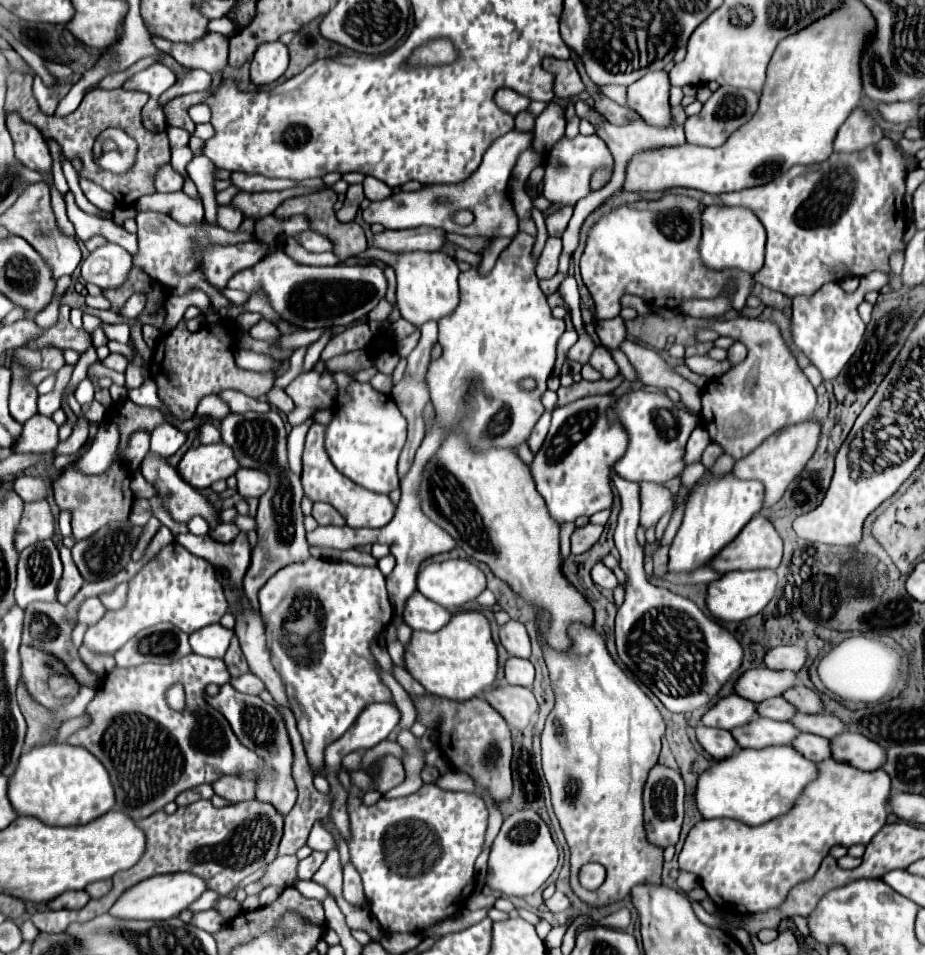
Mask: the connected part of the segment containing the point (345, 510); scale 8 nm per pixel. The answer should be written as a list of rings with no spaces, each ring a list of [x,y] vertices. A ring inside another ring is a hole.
[[[312,424],[306,436],[306,446],[304,446],[304,456],[302,456],[302,488],[304,496],[310,498],[312,502],[328,502],[332,504],[346,520],[350,528],[382,528],[388,524],[394,516],[396,504],[386,494],[376,494],[368,488],[362,488],[354,484],[350,478],[342,476],[334,464],[330,462],[326,450],[324,450],[324,426],[322,424]]]

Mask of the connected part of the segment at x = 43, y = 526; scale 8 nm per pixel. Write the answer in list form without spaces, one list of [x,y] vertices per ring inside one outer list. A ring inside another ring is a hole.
[[[36,500],[36,502],[24,502],[22,510],[22,520],[16,530],[16,550],[22,552],[26,546],[38,542],[40,538],[52,538],[54,532],[54,518],[50,512],[50,506],[46,500]]]

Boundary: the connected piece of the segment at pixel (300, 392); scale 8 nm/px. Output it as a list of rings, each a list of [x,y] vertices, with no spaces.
[[[310,370],[292,380],[286,388],[286,394],[294,400],[294,410],[288,414],[288,422],[292,426],[306,422],[318,410],[334,406],[336,402],[336,380],[330,372]]]

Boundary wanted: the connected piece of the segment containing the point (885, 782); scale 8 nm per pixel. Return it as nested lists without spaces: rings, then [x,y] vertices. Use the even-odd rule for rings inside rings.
[[[822,760],[820,780],[808,784],[800,804],[788,816],[762,826],[746,826],[724,818],[700,820],[686,836],[678,862],[682,870],[700,878],[716,906],[720,898],[732,914],[766,912],[780,906],[792,886],[816,874],[832,846],[866,846],[886,824],[890,796],[892,780],[884,770],[864,772],[844,762]]]

